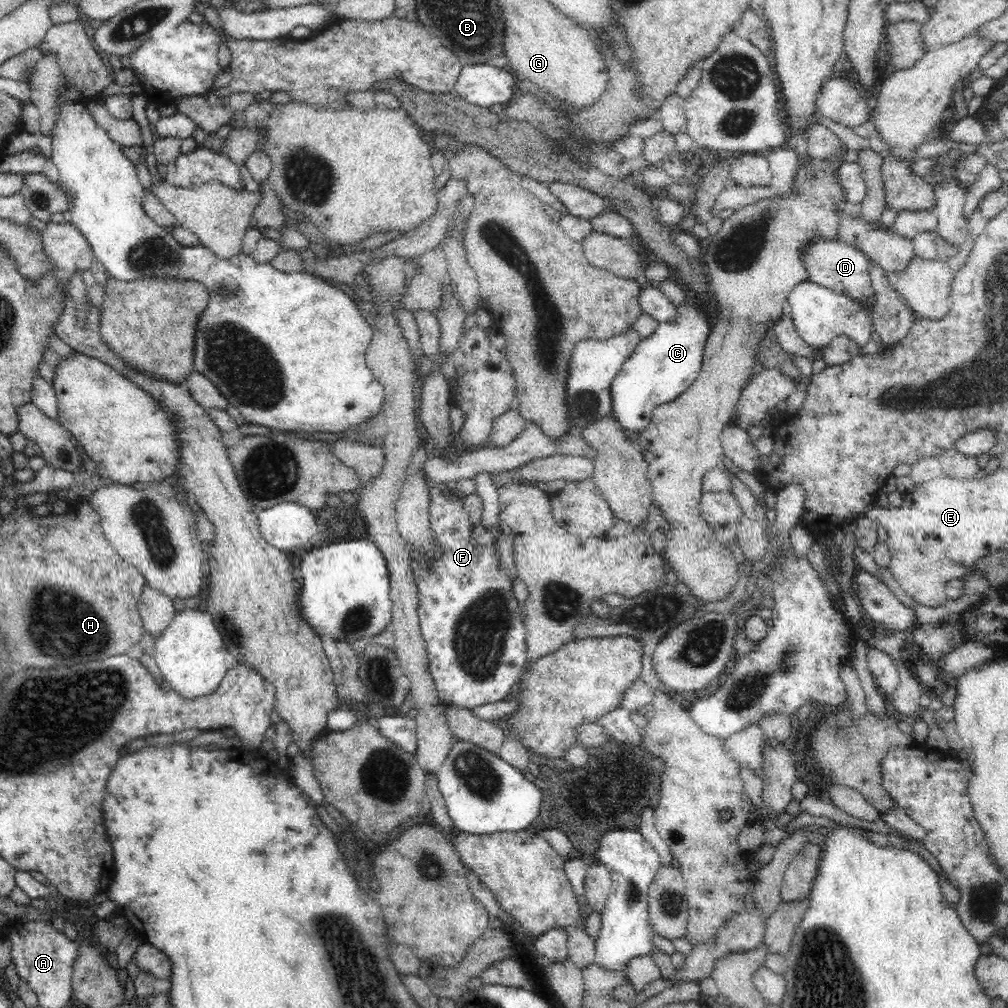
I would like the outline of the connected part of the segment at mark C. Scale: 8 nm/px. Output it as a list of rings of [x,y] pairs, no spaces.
[[[692,299],[688,302],[688,306],[678,305],[678,311],[680,311],[678,320],[670,324],[660,323],[651,337],[639,342],[638,348],[628,357],[618,374],[612,378],[609,384],[611,415],[628,435],[634,437],[644,432],[650,424],[654,408],[676,400],[696,380],[698,371],[701,369],[705,342],[714,321],[714,318],[704,316],[702,312],[704,309],[702,303],[693,302]]]

